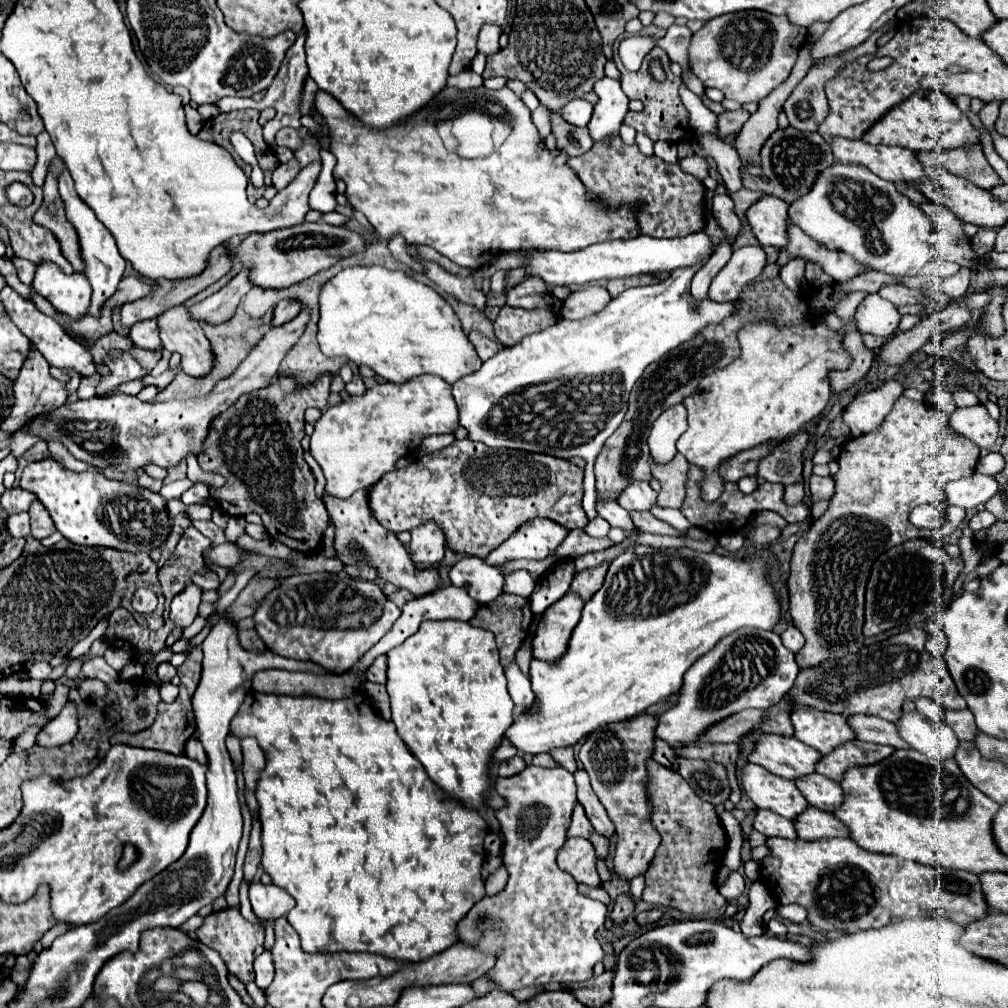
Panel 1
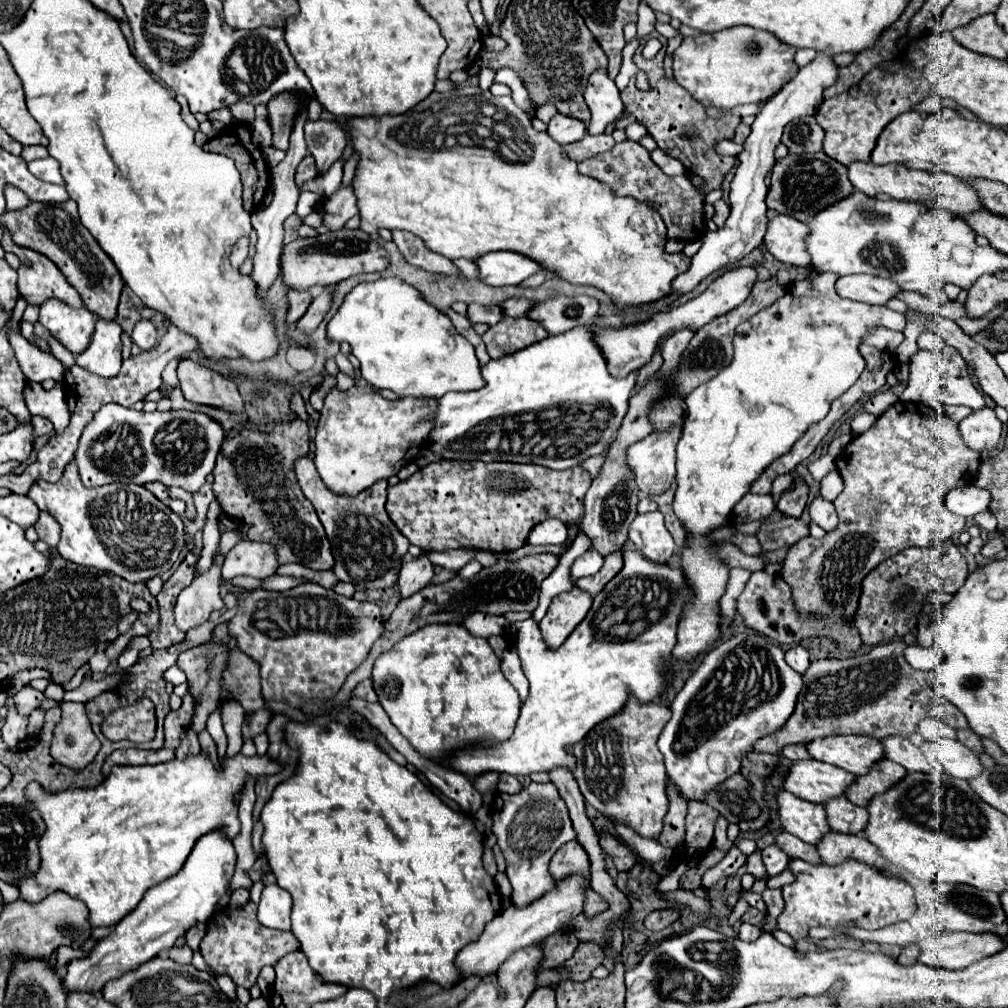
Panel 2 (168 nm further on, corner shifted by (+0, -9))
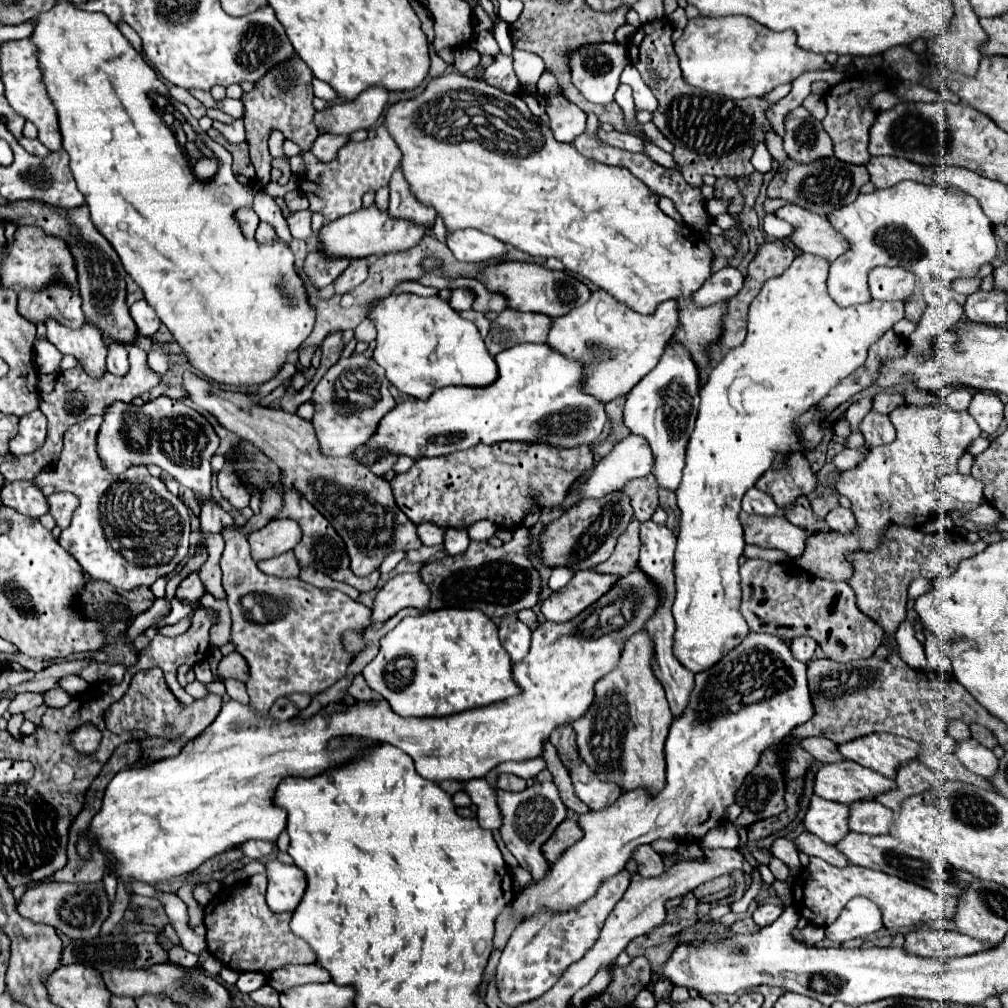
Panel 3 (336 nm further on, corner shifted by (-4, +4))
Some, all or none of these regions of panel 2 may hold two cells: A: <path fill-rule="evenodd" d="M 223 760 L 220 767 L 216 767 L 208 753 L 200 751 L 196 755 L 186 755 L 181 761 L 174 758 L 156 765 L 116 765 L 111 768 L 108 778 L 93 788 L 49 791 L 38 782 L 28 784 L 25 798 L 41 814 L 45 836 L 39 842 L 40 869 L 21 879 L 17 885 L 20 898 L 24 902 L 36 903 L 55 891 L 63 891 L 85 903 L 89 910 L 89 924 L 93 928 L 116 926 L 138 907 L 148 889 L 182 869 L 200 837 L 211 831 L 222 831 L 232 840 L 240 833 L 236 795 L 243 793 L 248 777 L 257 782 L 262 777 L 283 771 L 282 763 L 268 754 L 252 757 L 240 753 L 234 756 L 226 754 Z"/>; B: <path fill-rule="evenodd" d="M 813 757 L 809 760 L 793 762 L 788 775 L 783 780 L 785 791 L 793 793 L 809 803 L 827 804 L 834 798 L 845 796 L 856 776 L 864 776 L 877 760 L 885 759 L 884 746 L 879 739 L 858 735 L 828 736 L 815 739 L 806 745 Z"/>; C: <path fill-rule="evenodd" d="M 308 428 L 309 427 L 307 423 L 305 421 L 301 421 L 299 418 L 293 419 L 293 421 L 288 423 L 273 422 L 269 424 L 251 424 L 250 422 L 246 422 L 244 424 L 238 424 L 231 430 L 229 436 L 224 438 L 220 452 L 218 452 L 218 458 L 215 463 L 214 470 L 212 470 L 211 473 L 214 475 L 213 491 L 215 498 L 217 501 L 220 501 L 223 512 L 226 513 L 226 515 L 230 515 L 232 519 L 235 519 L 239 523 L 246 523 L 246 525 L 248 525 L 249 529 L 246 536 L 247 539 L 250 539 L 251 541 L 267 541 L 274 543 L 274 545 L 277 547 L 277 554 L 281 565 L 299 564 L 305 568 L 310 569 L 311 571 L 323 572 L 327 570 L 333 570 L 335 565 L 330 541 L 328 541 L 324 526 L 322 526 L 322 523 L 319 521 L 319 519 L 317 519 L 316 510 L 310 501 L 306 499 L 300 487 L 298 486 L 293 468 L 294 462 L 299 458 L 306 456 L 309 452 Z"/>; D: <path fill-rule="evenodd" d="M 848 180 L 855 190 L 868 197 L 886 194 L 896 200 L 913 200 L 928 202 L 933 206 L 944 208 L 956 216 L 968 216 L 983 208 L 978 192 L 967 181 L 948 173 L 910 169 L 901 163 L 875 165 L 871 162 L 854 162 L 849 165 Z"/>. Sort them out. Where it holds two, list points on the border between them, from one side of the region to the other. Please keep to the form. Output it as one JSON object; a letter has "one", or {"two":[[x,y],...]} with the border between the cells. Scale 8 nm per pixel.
{"A":"one","B":{"two":[[812,758],[835,764],[855,776]]},"C":"one","D":"one"}

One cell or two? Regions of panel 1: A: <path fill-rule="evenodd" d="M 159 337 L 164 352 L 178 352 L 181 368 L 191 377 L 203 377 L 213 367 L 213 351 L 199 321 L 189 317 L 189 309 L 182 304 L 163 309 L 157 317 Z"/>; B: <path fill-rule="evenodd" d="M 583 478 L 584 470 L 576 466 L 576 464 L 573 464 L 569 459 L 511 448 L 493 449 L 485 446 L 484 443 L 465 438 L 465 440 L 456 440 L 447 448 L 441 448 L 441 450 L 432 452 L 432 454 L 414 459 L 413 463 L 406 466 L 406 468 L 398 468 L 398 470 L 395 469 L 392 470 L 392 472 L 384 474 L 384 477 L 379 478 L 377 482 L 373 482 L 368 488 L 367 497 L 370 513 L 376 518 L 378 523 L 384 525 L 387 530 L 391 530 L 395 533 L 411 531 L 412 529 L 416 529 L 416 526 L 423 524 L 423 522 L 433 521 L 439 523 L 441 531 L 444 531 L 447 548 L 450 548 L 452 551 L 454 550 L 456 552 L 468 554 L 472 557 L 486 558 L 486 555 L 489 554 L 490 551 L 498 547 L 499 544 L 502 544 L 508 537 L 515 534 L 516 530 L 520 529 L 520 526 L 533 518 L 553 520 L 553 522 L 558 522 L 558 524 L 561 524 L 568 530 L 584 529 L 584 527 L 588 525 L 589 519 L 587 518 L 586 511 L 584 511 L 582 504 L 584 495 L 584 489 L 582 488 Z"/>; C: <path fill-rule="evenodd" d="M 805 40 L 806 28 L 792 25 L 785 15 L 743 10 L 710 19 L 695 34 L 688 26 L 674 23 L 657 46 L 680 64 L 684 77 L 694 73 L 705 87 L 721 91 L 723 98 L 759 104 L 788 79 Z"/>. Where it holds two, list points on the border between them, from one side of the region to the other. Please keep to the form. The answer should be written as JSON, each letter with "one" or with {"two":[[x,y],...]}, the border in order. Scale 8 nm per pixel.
{"A":"one","B":"one","C":{"two":[[693,34],[687,47],[688,64],[692,72]]}}

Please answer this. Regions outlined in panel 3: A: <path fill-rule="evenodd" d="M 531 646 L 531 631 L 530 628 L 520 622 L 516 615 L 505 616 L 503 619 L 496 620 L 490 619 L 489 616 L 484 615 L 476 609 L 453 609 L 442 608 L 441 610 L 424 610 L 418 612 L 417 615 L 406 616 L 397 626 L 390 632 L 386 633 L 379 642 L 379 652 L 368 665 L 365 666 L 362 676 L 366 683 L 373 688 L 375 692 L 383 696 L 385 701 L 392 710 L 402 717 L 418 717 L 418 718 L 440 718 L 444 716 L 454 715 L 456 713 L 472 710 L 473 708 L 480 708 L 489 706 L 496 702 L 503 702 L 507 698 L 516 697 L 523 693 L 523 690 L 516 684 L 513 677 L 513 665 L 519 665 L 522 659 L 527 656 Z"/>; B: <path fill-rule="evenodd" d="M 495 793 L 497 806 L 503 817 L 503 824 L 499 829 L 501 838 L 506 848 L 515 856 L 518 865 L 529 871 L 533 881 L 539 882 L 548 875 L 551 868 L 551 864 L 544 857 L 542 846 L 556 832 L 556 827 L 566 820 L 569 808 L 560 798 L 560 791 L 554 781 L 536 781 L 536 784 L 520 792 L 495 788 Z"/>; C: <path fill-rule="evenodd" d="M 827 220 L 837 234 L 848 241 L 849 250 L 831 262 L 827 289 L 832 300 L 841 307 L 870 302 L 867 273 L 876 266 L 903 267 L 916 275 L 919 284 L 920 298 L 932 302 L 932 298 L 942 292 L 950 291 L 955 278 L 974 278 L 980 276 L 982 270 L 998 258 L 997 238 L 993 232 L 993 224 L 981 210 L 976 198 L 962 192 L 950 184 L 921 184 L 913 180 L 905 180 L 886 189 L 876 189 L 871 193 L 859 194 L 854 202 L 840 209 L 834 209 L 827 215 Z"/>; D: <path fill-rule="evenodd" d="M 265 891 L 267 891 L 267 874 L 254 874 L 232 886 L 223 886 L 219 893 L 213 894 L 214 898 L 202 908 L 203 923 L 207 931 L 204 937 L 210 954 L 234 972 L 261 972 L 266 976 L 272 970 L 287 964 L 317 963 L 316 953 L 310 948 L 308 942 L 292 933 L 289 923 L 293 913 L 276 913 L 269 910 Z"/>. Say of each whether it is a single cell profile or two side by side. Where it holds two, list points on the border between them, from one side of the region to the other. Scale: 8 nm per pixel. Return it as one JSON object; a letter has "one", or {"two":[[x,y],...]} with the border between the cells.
{"A":{"two":[[498,622],[499,642],[513,664]]},"B":"one","C":"one","D":"one"}

